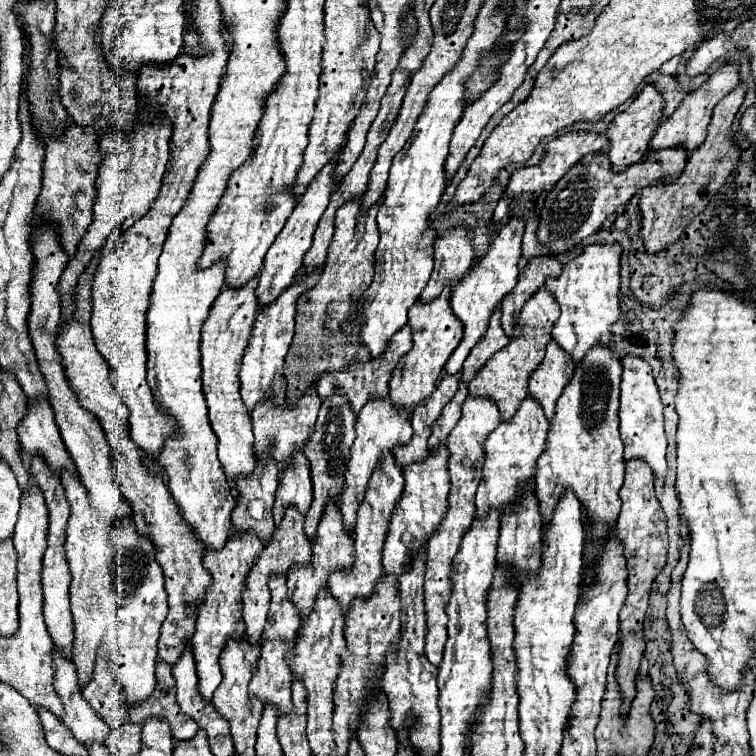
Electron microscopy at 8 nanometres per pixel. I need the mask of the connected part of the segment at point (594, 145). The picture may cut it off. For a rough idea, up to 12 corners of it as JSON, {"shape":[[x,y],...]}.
{"shape":[[570,132],[546,146],[540,164],[514,170],[490,234],[512,198],[554,186],[582,156],[608,146],[604,134]]}

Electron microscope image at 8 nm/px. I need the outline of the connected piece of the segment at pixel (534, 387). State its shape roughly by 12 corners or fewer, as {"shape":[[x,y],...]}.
{"shape":[[552,340],[530,376],[530,396],[548,420],[574,362]]}

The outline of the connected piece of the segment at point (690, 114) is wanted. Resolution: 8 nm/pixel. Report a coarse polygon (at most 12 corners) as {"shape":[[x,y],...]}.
{"shape":[[738,66],[716,70],[650,140],[650,150],[696,150],[714,106],[738,86]]}

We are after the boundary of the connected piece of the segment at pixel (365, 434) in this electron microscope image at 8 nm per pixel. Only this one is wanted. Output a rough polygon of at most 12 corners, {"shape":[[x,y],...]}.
{"shape":[[370,400],[356,418],[340,512],[356,526],[382,454],[406,446],[410,418],[390,400]]}

